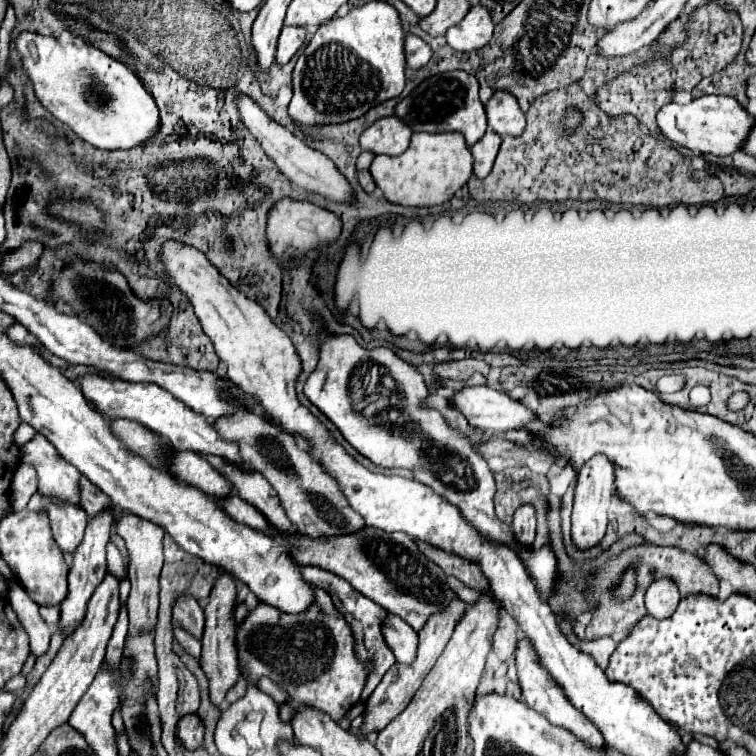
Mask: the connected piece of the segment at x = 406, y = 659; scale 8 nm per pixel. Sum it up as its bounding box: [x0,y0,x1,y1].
[384,614,418,664]

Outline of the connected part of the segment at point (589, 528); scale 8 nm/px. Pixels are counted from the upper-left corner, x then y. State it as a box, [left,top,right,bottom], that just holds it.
[572,454,614,548]

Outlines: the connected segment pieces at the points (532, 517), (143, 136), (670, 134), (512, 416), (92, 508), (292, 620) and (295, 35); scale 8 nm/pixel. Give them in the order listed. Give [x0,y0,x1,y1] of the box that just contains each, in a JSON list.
[[512,504,536,546],[16,32,162,150],[658,96,754,156],[452,386,538,430],[80,476,112,516],[226,586,372,722],[276,26,306,64]]

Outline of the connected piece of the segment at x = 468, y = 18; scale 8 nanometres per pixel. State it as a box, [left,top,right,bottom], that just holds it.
[446,4,494,52]

